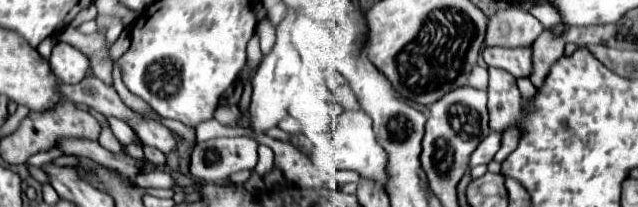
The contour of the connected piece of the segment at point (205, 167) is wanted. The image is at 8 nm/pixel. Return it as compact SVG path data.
M249 136L197 142L191 154L191 174L205 182L225 182L231 172L257 166L257 142Z

